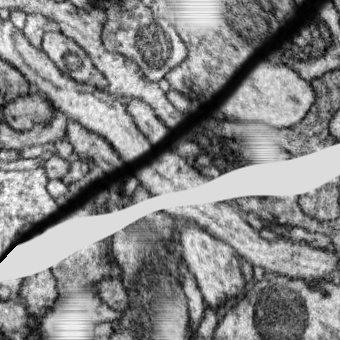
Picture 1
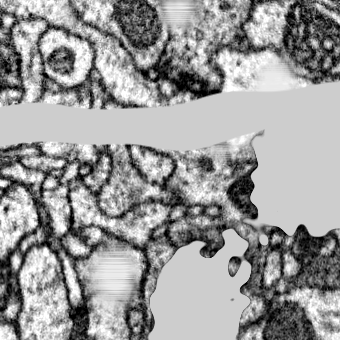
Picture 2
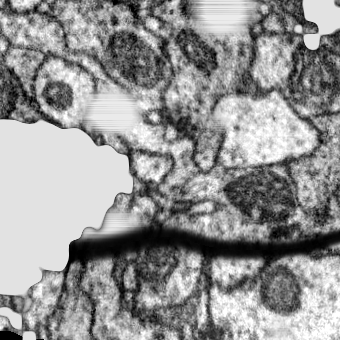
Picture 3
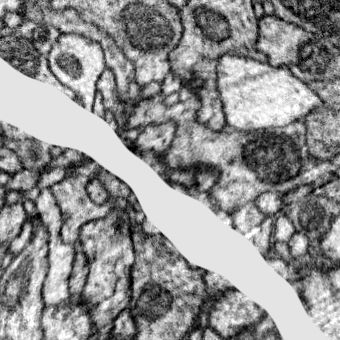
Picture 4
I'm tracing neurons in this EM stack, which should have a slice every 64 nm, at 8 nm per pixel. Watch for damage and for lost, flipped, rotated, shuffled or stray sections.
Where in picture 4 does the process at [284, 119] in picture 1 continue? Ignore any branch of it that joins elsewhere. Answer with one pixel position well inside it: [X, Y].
[257, 94]

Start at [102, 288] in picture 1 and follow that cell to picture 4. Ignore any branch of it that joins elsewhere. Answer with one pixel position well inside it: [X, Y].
[125, 326]

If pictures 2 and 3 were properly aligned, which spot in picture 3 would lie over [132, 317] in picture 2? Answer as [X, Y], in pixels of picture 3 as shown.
[123, 270]

